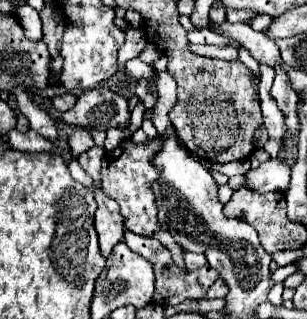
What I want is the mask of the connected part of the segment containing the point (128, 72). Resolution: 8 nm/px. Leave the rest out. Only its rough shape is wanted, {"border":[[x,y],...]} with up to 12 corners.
{"border":[[139,58],[127,60],[123,72],[129,80],[153,80],[155,70]]}

